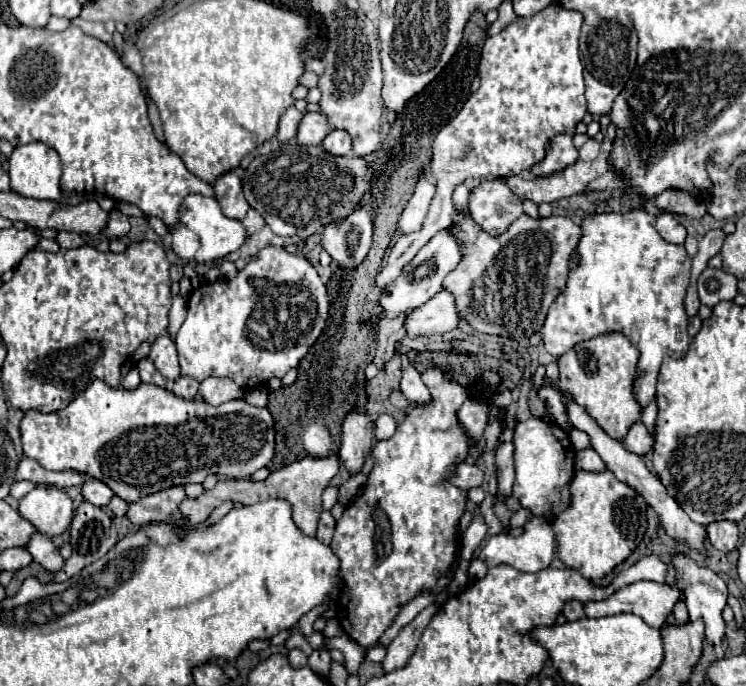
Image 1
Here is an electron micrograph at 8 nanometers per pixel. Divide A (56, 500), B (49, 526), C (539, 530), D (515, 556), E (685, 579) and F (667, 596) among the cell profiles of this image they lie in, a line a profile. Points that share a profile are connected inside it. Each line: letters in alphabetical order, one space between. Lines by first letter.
A B
C D
E
F

